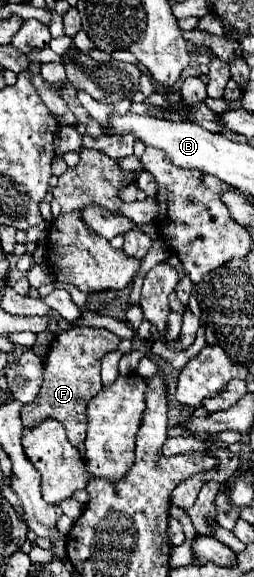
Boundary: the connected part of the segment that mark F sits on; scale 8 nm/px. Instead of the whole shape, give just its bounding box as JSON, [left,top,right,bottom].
[22,328,120,454]

